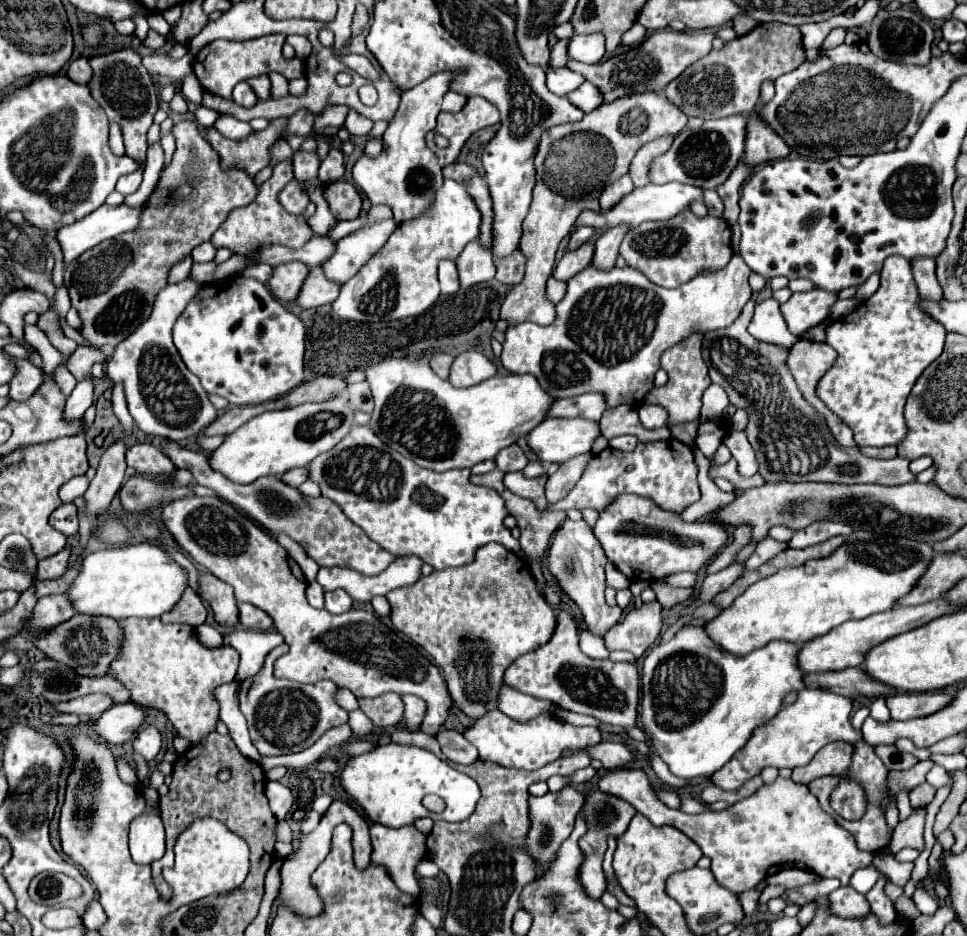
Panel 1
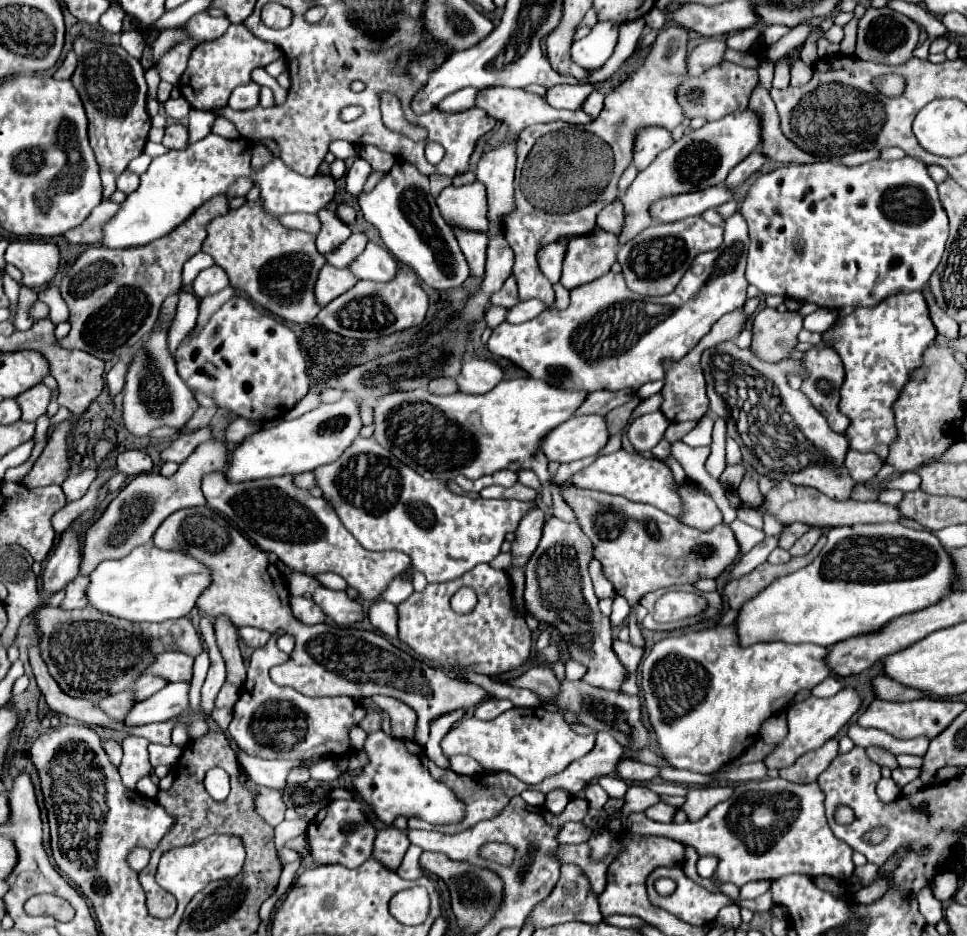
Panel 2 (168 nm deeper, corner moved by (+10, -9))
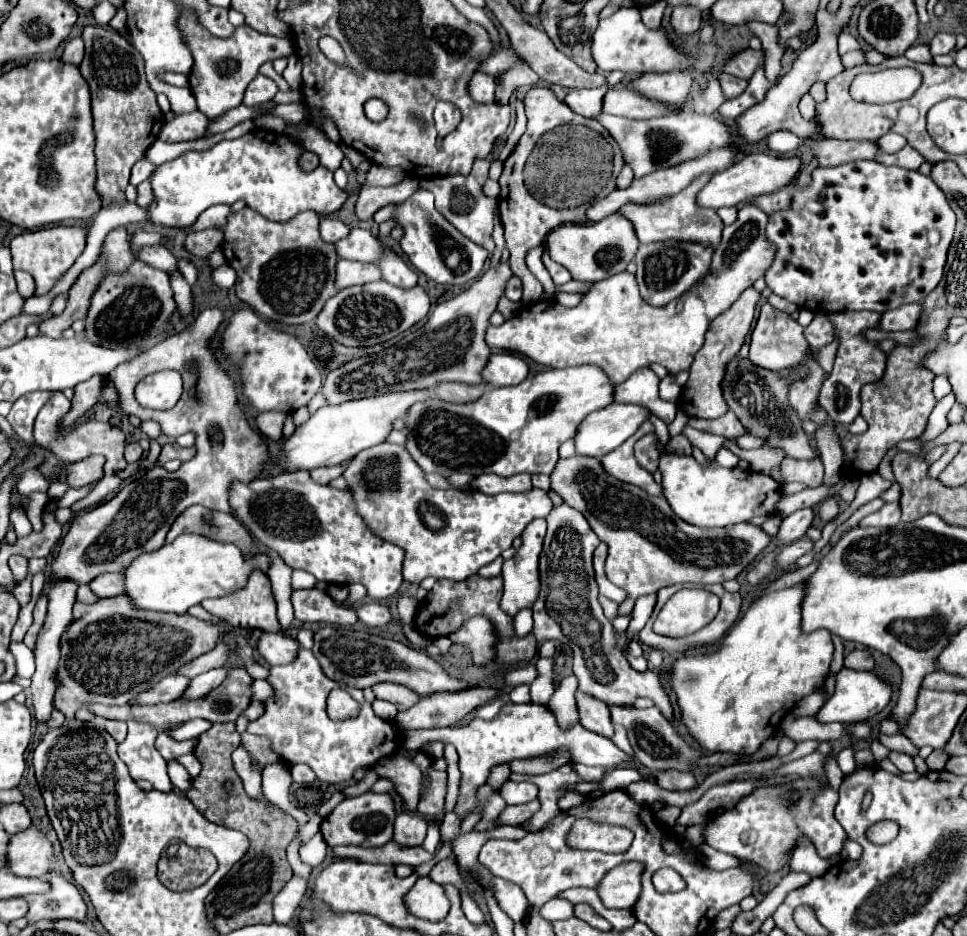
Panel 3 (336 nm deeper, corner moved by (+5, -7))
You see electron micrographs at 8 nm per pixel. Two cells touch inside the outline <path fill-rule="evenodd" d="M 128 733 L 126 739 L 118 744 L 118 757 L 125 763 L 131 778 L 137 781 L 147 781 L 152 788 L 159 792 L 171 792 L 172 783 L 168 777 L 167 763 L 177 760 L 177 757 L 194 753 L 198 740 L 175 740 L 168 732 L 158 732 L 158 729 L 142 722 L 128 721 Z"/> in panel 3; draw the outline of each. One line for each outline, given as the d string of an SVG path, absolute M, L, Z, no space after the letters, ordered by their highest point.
M128 721L126 739L118 744L118 757L125 763L131 778L147 781L159 792L171 792L167 763L155 747L158 729L142 722Z
M158 732L155 747L163 759L169 762L171 760L177 760L177 757L179 758L181 755L194 753L197 743L197 739L175 740L168 735L168 732Z

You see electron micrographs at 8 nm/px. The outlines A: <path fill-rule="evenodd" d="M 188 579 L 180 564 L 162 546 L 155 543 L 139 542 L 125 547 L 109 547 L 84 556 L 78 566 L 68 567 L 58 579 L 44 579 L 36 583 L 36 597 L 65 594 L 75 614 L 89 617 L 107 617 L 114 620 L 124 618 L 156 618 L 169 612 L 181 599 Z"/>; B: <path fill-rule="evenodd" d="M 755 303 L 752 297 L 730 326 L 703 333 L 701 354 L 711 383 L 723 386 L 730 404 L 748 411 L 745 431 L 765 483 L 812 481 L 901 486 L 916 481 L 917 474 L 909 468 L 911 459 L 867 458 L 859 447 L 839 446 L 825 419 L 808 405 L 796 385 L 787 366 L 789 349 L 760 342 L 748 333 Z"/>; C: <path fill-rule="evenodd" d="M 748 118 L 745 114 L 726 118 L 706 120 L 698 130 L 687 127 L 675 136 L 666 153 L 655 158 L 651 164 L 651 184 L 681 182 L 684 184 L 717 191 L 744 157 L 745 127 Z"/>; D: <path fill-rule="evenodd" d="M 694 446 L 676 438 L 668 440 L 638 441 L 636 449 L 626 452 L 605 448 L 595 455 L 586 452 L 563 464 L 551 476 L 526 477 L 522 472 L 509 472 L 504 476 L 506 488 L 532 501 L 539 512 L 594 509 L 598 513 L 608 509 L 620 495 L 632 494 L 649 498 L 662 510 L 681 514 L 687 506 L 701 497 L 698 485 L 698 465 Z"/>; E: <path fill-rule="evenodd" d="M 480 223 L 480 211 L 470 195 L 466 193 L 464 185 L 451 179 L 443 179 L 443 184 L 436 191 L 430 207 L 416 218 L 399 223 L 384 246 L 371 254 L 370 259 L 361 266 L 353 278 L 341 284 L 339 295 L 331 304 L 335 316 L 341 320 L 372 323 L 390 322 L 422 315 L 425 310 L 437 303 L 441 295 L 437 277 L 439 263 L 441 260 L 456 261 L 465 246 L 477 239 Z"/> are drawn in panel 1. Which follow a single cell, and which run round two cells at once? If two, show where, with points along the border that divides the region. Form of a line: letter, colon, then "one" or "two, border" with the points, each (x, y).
A: two, border (78, 566), (78, 572), (70, 582), (65, 593)
B: one
C: one
D: two, border (593, 455), (569, 491), (551, 504), (545, 500), (544, 495), (544, 484), (547, 476)
E: one

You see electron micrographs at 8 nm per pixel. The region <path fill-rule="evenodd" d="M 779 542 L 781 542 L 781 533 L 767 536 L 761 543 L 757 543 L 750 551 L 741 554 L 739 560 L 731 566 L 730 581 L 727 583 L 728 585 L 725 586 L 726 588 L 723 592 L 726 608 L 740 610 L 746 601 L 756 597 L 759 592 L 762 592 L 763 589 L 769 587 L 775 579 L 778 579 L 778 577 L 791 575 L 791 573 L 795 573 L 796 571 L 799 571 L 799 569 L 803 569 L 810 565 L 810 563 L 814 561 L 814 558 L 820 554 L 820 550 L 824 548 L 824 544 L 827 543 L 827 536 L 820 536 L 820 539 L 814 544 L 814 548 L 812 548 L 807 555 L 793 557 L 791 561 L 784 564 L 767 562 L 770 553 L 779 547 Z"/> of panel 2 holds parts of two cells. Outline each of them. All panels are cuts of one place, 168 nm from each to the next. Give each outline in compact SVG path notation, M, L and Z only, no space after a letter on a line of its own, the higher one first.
M781 533L767 536L750 551L741 554L739 560L730 568L730 579L739 579L744 575L750 574L756 567L762 566L762 563L767 562L770 553L779 547L779 542L781 542Z
M822 535L807 555L793 557L791 561L784 564L764 562L762 566L756 567L750 574L739 579L730 579L723 592L725 607L740 610L746 601L756 597L759 592L769 587L778 577L791 575L791 573L810 565L814 558L820 554L825 543L827 543L827 536Z

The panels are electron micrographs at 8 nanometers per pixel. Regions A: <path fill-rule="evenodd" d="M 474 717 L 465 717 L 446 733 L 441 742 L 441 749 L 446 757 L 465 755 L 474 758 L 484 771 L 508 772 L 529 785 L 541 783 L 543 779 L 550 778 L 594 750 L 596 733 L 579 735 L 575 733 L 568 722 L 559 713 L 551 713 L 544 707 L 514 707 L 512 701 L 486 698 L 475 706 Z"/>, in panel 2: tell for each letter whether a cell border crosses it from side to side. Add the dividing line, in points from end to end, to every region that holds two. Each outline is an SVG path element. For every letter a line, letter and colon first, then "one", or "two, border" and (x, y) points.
A: two, border (513, 708), (504, 710), (490, 720), (482, 720), (474, 716)

